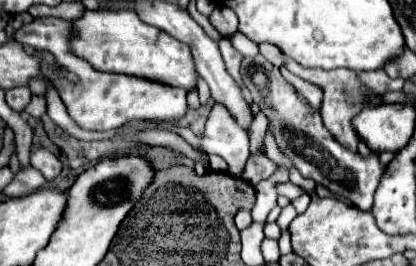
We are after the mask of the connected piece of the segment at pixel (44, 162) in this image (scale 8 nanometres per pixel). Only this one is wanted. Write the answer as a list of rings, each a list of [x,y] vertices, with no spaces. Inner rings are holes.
[[[39,148],[39,150],[31,152],[31,166],[37,168],[45,176],[45,180],[49,180],[49,182],[53,178],[57,178],[59,172],[61,172],[59,158],[55,154],[51,154],[49,150],[45,150],[45,148]]]

